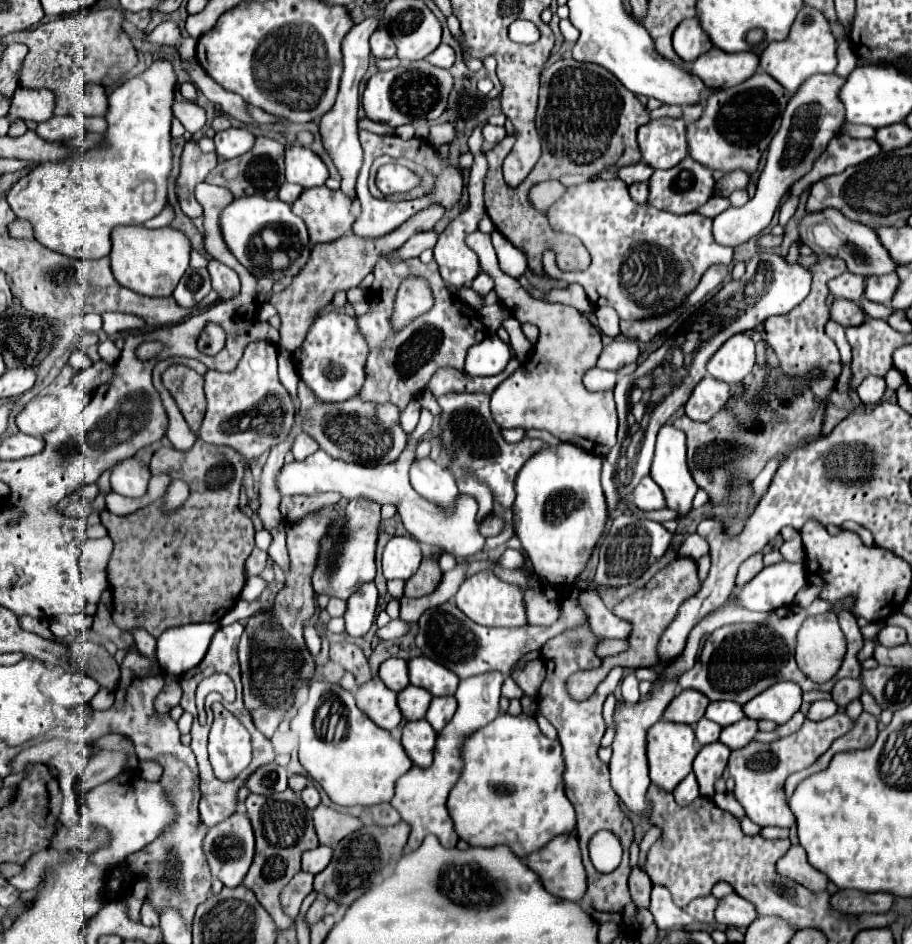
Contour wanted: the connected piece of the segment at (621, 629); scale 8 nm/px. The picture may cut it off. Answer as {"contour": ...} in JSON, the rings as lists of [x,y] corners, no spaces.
{"contour":[[[584,589],[578,595],[578,603],[582,609],[586,609],[586,617],[590,621],[590,627],[596,635],[606,639],[628,639],[630,627],[628,621],[622,621],[620,617],[610,617],[610,611],[602,603],[596,589]]]}

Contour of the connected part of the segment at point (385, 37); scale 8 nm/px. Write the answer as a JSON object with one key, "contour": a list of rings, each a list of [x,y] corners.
{"contour":[[[376,29],[370,37],[370,49],[372,49],[372,55],[376,59],[384,59],[384,57],[394,57],[396,55],[396,45],[392,43],[390,35],[386,29]]]}

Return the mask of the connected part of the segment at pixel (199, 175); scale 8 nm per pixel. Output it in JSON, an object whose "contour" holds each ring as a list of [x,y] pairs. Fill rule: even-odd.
{"contour":[[[190,141],[184,145],[182,171],[176,185],[176,195],[182,201],[182,211],[194,219],[202,215],[202,205],[194,199],[194,187],[206,179],[206,175],[216,167],[216,153],[200,151],[198,143]]]}

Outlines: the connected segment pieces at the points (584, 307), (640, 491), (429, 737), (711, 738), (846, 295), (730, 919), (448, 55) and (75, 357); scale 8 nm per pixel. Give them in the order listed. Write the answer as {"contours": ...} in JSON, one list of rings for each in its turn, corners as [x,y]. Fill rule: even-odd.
{"contours":[[[[572,283],[570,287],[566,289],[548,289],[542,293],[542,299],[546,301],[552,301],[552,303],[568,303],[568,305],[574,305],[578,311],[582,311],[584,315],[586,313],[592,313],[594,307],[592,303],[588,301],[584,289],[578,285],[578,283]]],[[[644,477],[640,485],[634,489],[634,505],[640,511],[656,511],[666,507],[666,499],[662,489],[652,481],[652,477]]],[[[426,719],[406,723],[402,729],[402,747],[406,749],[406,755],[410,761],[418,767],[430,767],[432,765],[432,753],[436,743],[436,731],[430,727]]],[[[700,719],[700,721],[696,723],[694,731],[696,731],[696,739],[698,739],[698,743],[700,743],[700,745],[708,745],[708,743],[718,741],[722,727],[720,727],[718,723],[714,723],[714,721]]],[[[842,273],[840,277],[832,279],[830,281],[830,291],[834,297],[840,297],[840,299],[850,299],[850,301],[860,301],[864,297],[864,277],[858,277],[854,273]]],[[[730,893],[722,899],[718,899],[716,907],[716,921],[728,927],[748,927],[758,917],[754,905],[750,905],[746,899],[738,897],[736,893]]],[[[440,43],[438,49],[428,57],[428,61],[436,67],[442,67],[442,69],[450,69],[452,63],[454,63],[454,49],[446,43]]],[[[76,351],[70,355],[70,361],[68,361],[76,371],[82,371],[82,369],[88,369],[92,365],[90,357],[84,353],[84,351]]]]}

